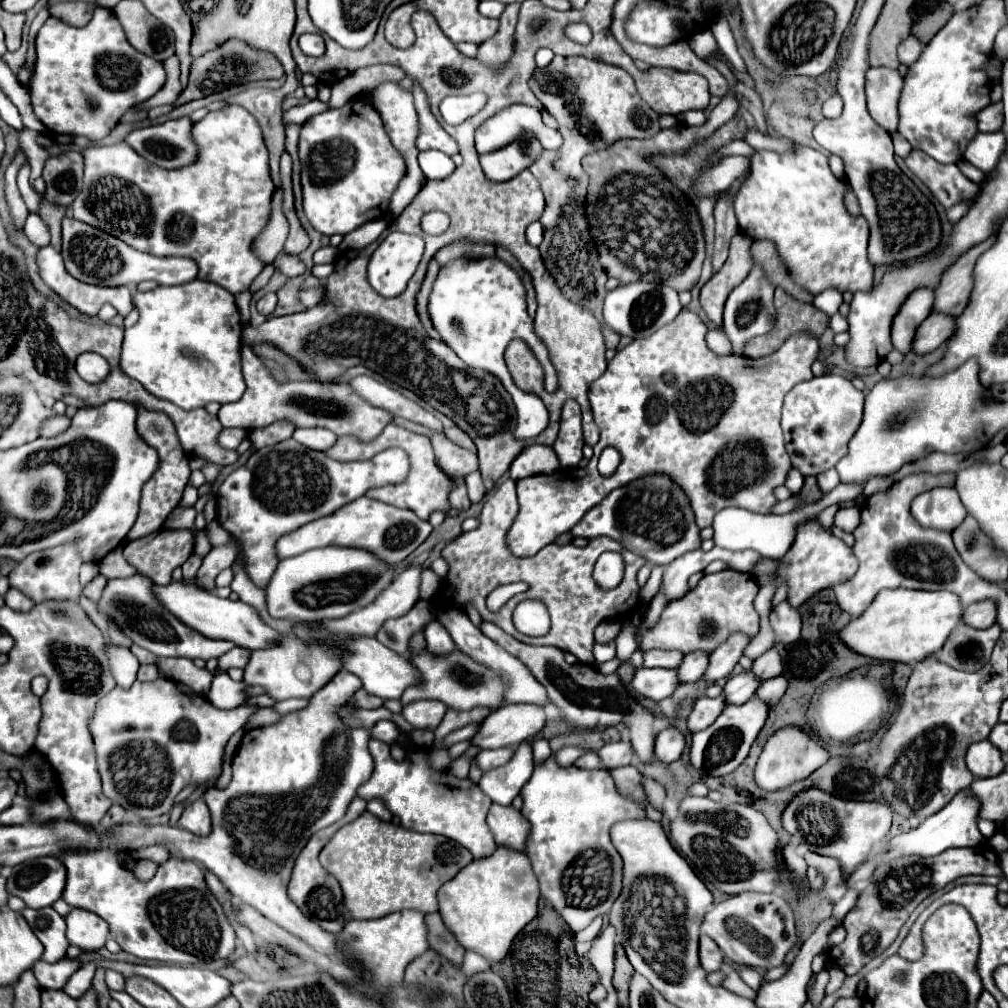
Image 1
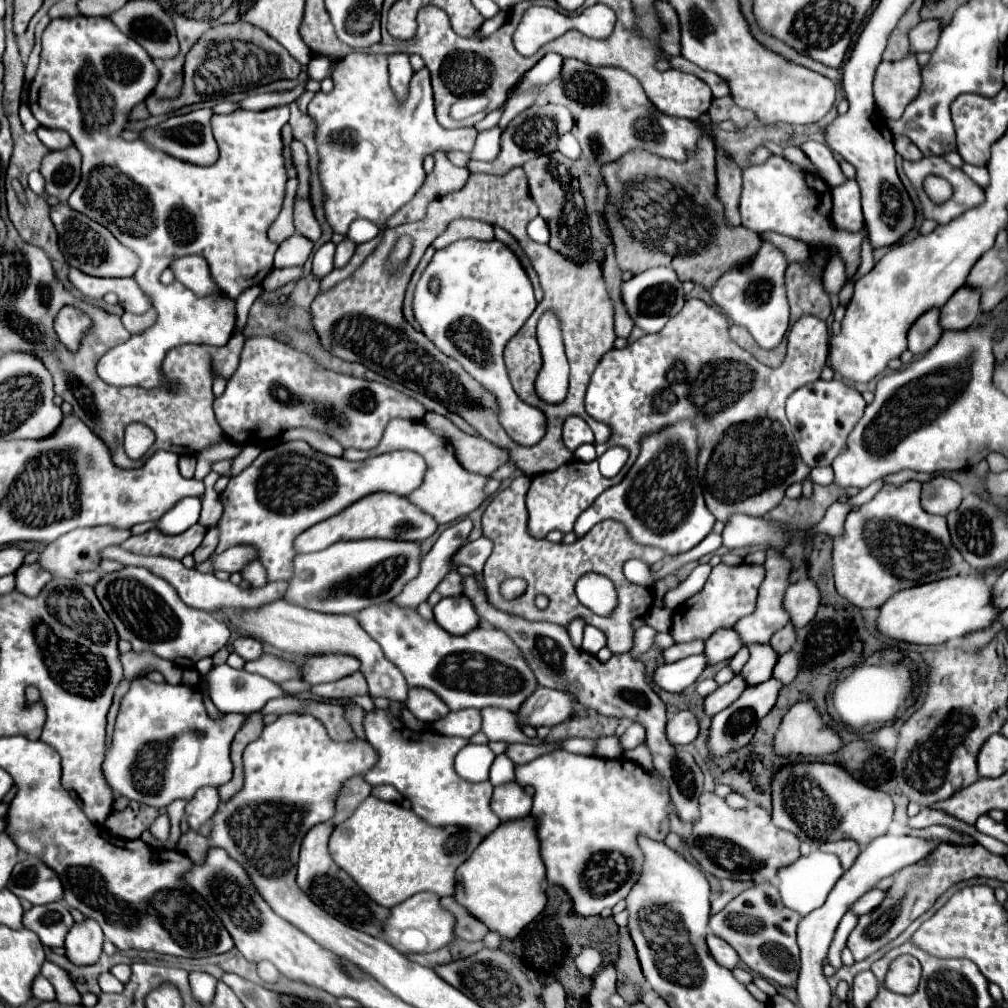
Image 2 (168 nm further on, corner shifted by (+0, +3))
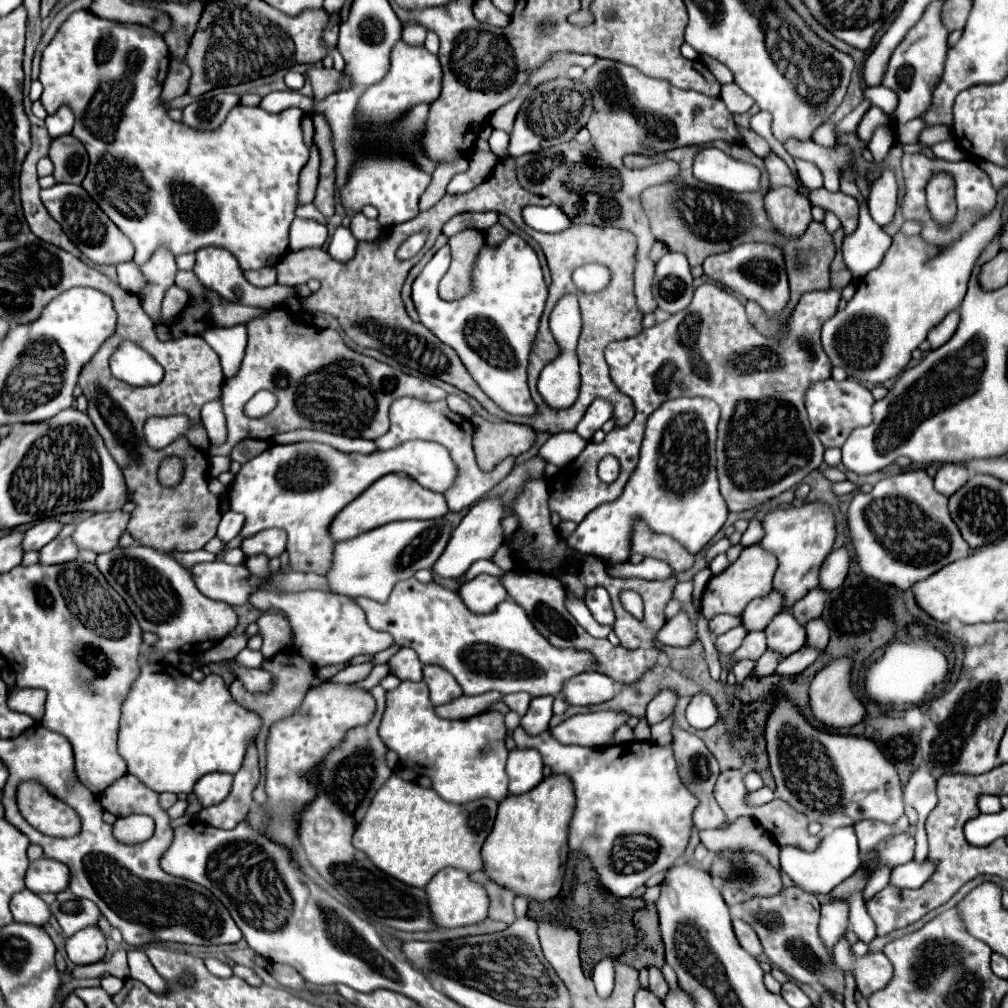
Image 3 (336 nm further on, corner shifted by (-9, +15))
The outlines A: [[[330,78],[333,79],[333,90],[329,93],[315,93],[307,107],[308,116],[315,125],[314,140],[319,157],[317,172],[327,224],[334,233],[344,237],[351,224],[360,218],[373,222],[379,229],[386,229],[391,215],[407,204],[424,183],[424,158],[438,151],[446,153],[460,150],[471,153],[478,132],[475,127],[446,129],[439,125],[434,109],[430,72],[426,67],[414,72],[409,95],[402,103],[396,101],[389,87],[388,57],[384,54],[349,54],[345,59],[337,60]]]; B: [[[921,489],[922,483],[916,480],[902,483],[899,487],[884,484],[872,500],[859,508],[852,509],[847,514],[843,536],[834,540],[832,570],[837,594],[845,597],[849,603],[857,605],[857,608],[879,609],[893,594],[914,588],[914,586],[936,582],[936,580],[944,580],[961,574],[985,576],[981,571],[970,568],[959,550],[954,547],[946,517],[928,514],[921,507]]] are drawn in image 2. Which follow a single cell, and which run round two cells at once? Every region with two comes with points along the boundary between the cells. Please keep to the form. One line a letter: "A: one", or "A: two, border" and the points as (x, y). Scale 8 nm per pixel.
A: one
B: one

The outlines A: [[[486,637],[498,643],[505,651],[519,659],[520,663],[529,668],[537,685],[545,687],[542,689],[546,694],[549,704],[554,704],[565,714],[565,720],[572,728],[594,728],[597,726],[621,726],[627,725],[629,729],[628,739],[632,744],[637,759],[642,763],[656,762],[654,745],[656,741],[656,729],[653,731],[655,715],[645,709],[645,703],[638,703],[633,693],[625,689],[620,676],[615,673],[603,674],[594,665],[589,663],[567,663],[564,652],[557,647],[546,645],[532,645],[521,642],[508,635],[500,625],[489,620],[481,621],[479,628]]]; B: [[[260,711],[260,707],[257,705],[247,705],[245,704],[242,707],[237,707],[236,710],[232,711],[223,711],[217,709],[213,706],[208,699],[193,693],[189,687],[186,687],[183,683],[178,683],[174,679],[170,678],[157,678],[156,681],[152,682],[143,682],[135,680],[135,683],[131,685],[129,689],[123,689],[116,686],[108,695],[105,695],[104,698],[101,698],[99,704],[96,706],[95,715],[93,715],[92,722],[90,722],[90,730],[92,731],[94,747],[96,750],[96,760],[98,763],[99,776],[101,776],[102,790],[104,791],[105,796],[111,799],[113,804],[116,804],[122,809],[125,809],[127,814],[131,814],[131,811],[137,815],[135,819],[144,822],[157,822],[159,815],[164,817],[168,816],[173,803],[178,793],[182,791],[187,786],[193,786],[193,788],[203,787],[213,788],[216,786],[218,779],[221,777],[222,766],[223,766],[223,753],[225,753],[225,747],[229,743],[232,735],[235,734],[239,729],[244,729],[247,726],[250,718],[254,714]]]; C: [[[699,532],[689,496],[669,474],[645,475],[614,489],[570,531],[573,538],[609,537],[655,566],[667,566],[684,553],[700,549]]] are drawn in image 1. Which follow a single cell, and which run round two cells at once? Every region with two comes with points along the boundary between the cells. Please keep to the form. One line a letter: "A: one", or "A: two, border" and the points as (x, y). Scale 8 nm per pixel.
A: one
B: one
C: one

